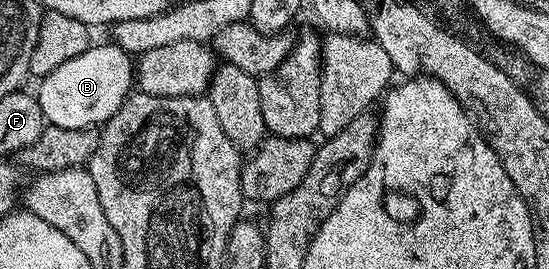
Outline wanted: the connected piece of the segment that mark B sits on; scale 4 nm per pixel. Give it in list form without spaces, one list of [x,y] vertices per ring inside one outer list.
[[[93,43],[88,46],[82,55],[74,55],[67,63],[62,63],[58,71],[50,71],[40,82],[40,90],[35,90],[34,95],[42,107],[45,122],[58,127],[100,127],[120,110],[122,103],[130,96],[134,89],[134,61],[126,52],[122,51],[115,43],[99,45]]]

